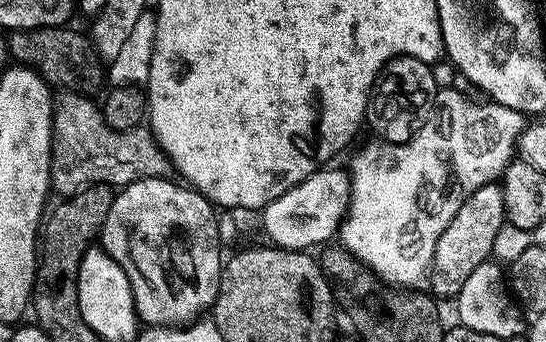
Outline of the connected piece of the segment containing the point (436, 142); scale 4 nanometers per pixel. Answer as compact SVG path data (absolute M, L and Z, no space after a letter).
M447 60L435 62L431 69L433 71L434 82L439 90L434 95L433 108L429 115L424 119L417 131L412 135L412 139L408 139L402 145L393 145L390 141L381 139L373 139L348 164L348 172L350 175L350 207L346 211L346 218L340 226L341 248L348 253L353 253L357 260L361 261L365 268L374 274L379 282L387 281L387 286L401 287L404 289L417 290L418 285L427 280L430 276L430 264L432 263L432 255L436 251L436 239L440 239L440 235L444 235L444 227L448 227L448 223L452 223L452 219L456 215L456 211L460 211L460 203L464 203L464 199L468 199L468 195L472 195L472 191L476 191L480 187L497 182L501 178L502 172L511 159L515 156L518 136L521 135L524 128L523 114L512 111L503 105L493 103L485 103L486 105L477 105L474 101L469 101L464 94L458 89L446 89L450 86L454 77L456 78L456 70Z

